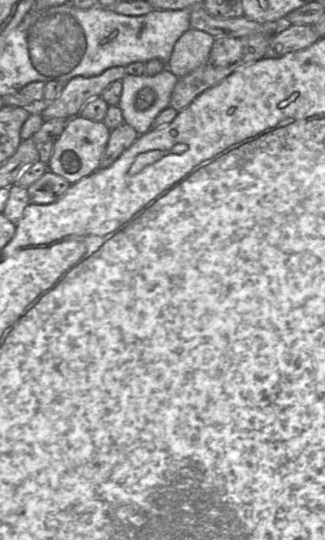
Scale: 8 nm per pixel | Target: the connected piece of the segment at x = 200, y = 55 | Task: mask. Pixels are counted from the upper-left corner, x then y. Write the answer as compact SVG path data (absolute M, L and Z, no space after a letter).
M188 29L176 41L166 69L178 78L184 77L206 62L214 37L197 29Z

